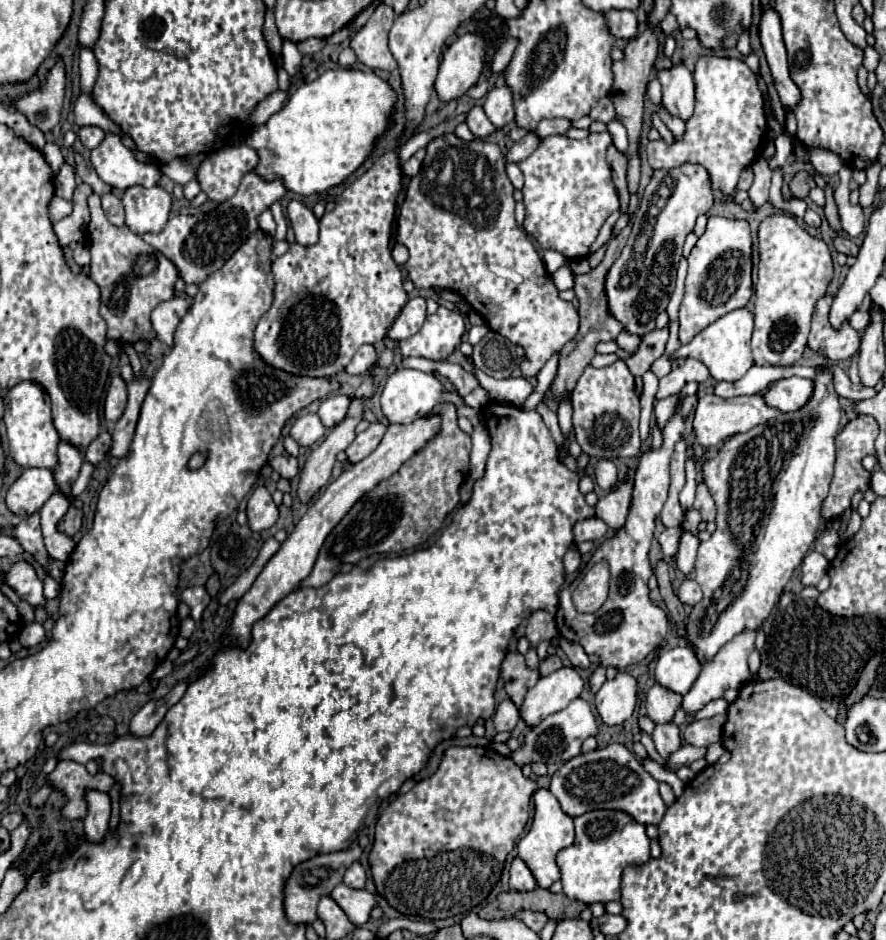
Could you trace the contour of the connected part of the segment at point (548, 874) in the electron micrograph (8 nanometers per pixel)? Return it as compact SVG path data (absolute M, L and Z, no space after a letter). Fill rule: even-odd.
M537 789L533 795L535 801L535 817L533 817L533 825L529 829L529 833L519 841L517 851L519 857L527 863L527 867L531 869L531 873L537 879L537 885L543 889L549 889L557 879L561 879L561 871L555 863L555 855L569 847L575 841L575 829L573 829L573 817L569 817L559 801L555 799L555 795L549 789Z

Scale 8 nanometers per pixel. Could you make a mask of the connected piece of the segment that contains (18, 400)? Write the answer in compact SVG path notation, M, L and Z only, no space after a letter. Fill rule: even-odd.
M21 381L15 387L7 391L3 397L5 401L5 415L3 421L7 425L7 437L9 437L9 451L13 459L21 467L47 467L55 469L57 461L57 443L59 443L59 433L53 425L51 417L51 401L47 397L45 401L45 391L33 383L33 381Z

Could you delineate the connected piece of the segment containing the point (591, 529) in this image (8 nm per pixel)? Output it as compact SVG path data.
M589 517L589 519L581 519L579 523L575 523L573 527L573 535L575 535L575 543L583 543L583 541L599 541L607 531L607 523L599 517Z

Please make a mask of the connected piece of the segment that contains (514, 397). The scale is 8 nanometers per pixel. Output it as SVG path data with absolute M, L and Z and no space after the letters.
M475 367L475 377L477 377L479 385L501 405L522 407L527 397L534 391L533 385L525 377L493 379L489 375L483 375L483 371L479 371L477 367Z

